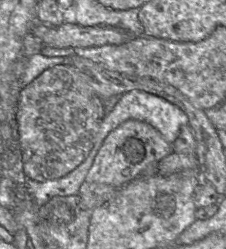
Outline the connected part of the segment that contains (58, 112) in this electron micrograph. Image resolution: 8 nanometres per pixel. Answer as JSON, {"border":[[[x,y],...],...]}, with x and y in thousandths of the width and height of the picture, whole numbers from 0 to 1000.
{"border":[[[270,257],[190,285],[88,361],[75,410],[102,703],[133,723],[195,731],[323,687],[394,622],[473,450],[460,410],[389,333],[389,309],[332,265]]]}

